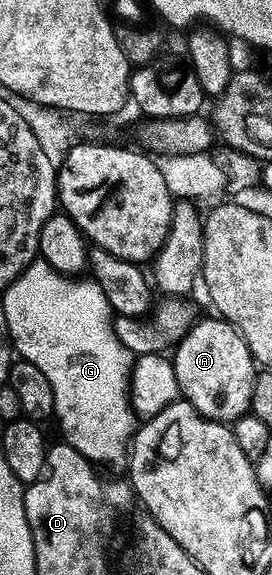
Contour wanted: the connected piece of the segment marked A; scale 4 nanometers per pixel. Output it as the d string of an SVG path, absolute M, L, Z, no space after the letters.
M213 318L214 320L202 320L199 319L195 322L191 328L186 332L186 336L183 340L179 340L176 347L172 352L172 363L175 368L176 382L178 383L178 390L181 399L186 400L193 406L201 416L206 417L208 420L220 420L223 422L233 422L239 420L242 416L247 415L250 412L250 399L252 398L252 386L254 385L254 377L256 375L256 361L253 356L250 355L248 346L244 342L244 338L238 333L237 328L234 325L228 323L228 321L221 318Z

